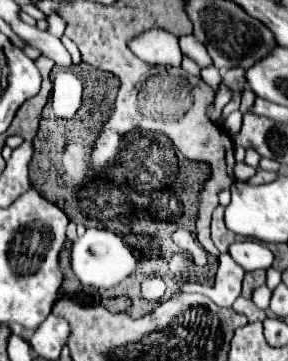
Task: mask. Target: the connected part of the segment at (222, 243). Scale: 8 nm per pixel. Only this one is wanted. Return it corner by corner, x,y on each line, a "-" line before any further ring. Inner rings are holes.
218,205
213,213
213,229
211,229
211,239
220,253
228,252
231,243
237,241
239,237
229,231
224,223
225,207

